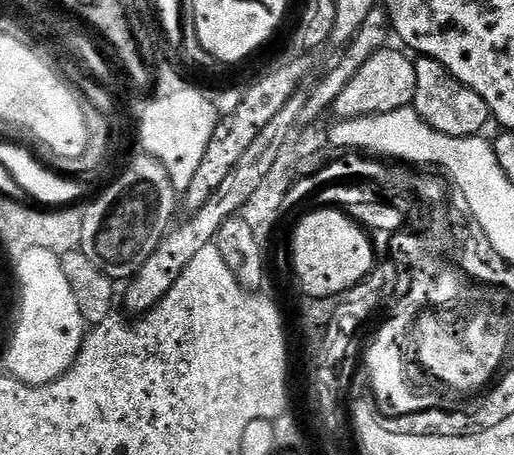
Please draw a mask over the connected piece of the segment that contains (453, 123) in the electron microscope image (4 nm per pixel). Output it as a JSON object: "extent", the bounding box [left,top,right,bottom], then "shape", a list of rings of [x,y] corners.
{"extent":[412,56,491,138],"shape":[[[424,56],[416,59],[417,68],[417,91],[413,97],[412,109],[417,111],[421,119],[431,128],[439,133],[446,134],[452,138],[471,138],[482,133],[488,122],[491,122],[491,115],[483,96],[471,92],[443,64],[439,64],[434,58]]]}

